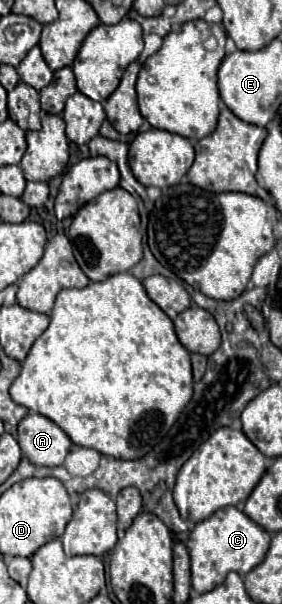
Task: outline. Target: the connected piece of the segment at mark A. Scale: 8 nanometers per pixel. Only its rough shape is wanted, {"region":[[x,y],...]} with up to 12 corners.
{"region":[[41,414],[19,422],[23,456],[61,466],[71,438]]}

